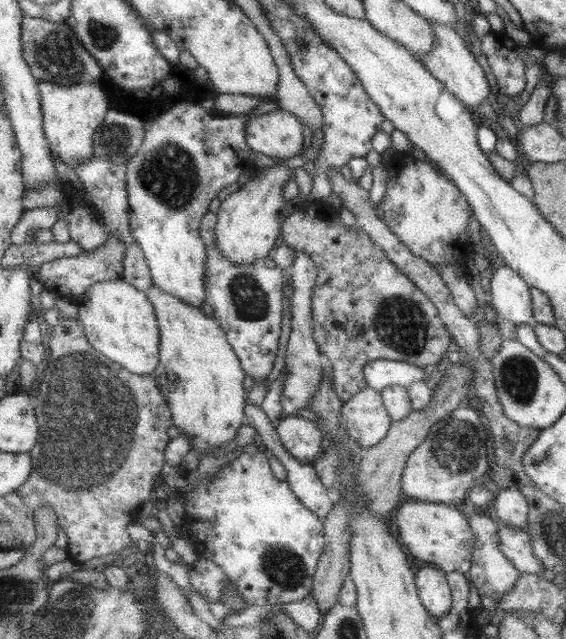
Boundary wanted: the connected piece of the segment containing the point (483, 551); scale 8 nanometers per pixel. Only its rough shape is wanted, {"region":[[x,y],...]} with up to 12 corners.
{"region":[[465,513],[475,537],[464,576],[497,602],[520,573],[501,552],[498,523]]}

